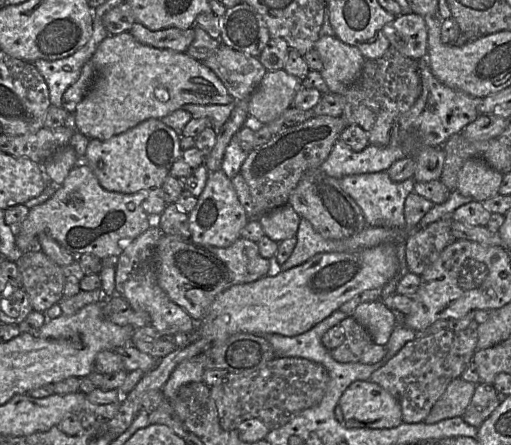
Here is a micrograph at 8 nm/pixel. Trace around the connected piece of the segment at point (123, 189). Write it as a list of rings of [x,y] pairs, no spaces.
[[[151,118],[110,139],[90,139],[83,162],[91,168],[105,190],[124,194],[146,192],[146,199],[142,203],[143,210],[148,215],[162,214],[167,206],[162,185],[167,175],[169,175],[172,164],[182,153],[180,141],[181,136],[164,124],[162,120]]]

